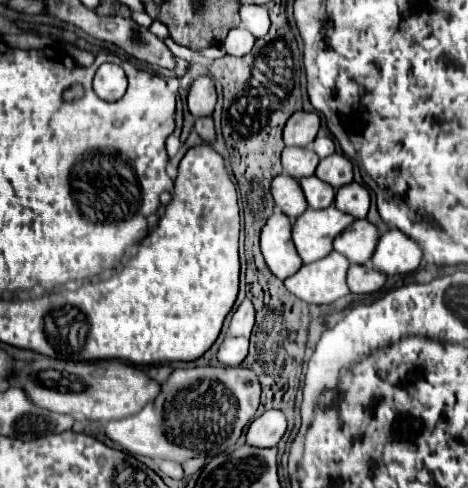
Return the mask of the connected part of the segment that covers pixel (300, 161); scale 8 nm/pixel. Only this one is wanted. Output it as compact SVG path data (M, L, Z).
M284 148L282 152L282 168L296 180L312 176L318 162L320 158L310 148Z

